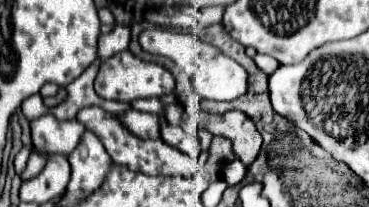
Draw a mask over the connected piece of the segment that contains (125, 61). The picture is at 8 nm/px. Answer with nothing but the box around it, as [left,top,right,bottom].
[94,49,176,103]

